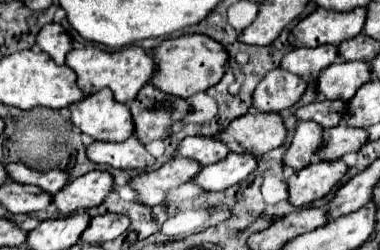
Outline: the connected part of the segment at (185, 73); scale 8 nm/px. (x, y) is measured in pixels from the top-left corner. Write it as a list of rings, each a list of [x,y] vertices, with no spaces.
[[[180,35],[176,39],[166,39],[152,49],[152,59],[154,59],[154,73],[150,83],[162,93],[182,99],[216,85],[222,79],[224,65],[228,61],[226,49],[222,49],[218,41],[206,35]]]

